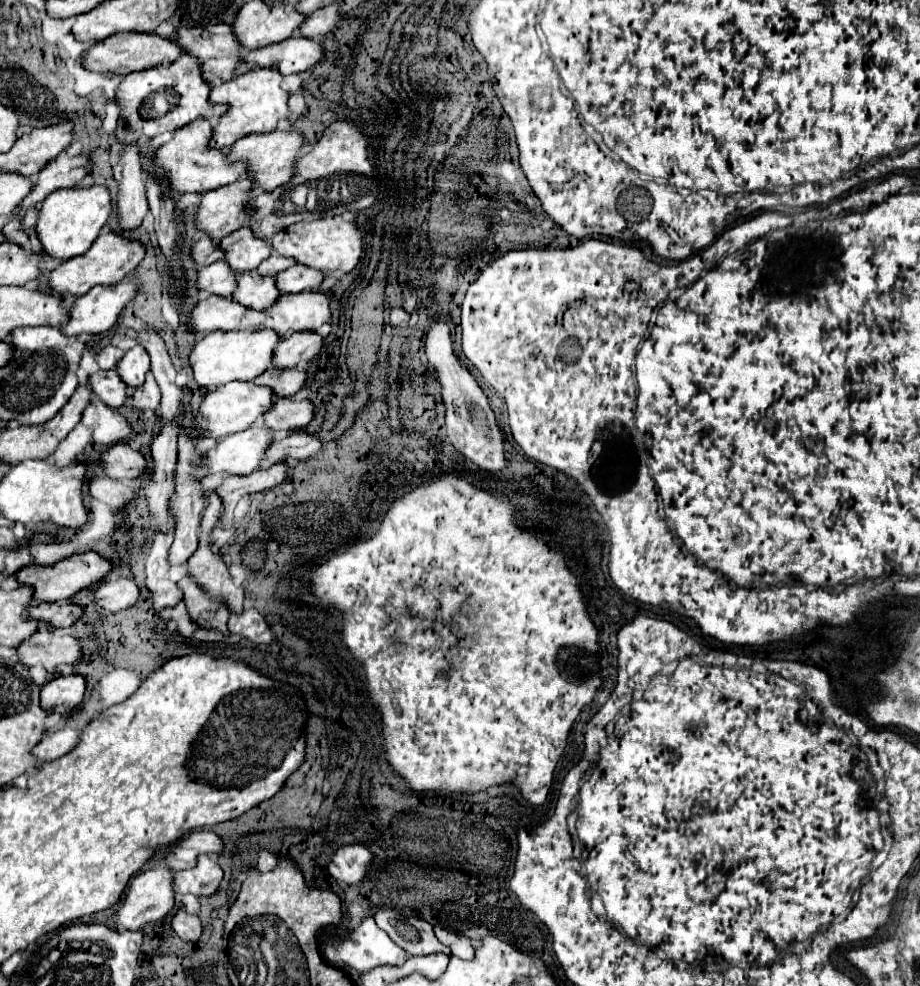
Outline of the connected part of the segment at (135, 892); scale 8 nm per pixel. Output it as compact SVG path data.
M166 865L154 867L154 869L148 869L148 871L142 871L142 873L138 873L136 877L130 879L124 905L118 909L116 925L126 927L128 931L138 931L146 923L162 919L172 909L174 909L174 871Z

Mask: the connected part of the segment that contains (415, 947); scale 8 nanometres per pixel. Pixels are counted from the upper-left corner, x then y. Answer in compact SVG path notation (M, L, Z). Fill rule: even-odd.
M376 909L374 921L388 933L394 943L402 945L402 949L406 949L414 957L434 953L446 953L450 957L448 947L438 941L438 937L434 935L434 927L424 919L400 915L392 909Z

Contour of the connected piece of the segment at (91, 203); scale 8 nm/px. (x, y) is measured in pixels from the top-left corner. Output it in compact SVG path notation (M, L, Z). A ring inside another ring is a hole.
M104 185L70 187L70 189L58 189L50 193L42 203L40 219L36 223L42 249L50 257L58 257L58 259L70 259L86 253L96 241L96 237L100 235L102 227L108 223L112 209L114 207L110 203L110 189Z

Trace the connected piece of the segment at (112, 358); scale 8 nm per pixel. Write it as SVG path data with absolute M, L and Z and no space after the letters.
M104 347L98 355L96 355L96 363L100 369L116 369L118 361L124 357L124 351L118 347Z

